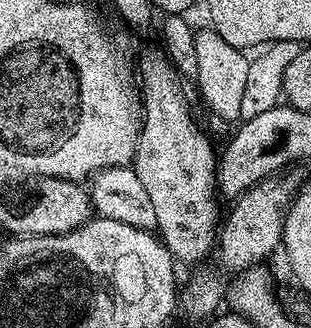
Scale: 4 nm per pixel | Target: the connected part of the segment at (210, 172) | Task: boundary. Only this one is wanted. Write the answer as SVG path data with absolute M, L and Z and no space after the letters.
M147 45L140 51L137 79L141 84L141 124L133 168L153 202L163 246L176 262L191 265L210 253L212 256L221 228L221 201L215 187L217 149L191 119L179 87L181 78L162 48Z

